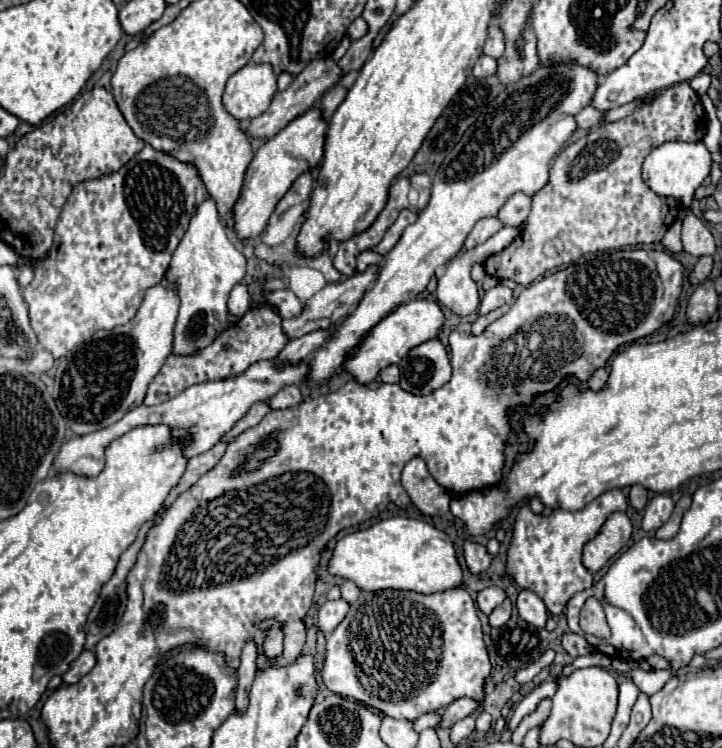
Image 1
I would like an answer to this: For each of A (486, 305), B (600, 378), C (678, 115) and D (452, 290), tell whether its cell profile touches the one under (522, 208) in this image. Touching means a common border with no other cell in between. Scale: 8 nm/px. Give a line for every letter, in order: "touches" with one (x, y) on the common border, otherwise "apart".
A: apart
B: apart
C: touches (530, 209)
D: touches (510, 226)

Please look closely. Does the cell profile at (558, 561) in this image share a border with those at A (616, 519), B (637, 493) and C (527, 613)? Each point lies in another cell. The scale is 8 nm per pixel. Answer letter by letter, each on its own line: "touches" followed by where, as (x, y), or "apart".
A: touches (595, 537)
B: touches (628, 499)
C: touches (541, 599)

